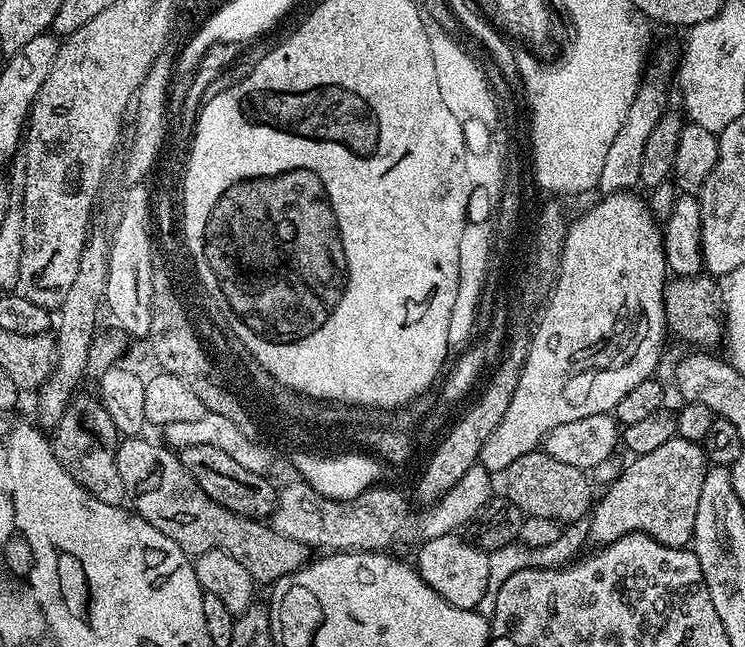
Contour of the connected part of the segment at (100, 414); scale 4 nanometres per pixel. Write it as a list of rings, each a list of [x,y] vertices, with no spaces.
[[[73,399],[64,411],[64,417],[56,423],[56,437],[52,436],[50,440],[52,452],[66,470],[66,474],[70,474],[70,478],[74,478],[78,486],[82,486],[90,495],[98,498],[98,502],[123,505],[126,497],[116,461],[116,426],[99,399],[80,399]]]

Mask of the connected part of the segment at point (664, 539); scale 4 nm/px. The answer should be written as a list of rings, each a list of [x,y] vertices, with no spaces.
[[[679,438],[665,442],[650,454],[629,459],[624,473],[608,488],[604,497],[595,501],[590,513],[588,536],[596,546],[612,544],[627,532],[641,532],[654,538],[659,544],[671,548],[688,548],[694,535],[694,518],[698,514],[698,498],[702,494],[702,482],[706,478],[710,461],[701,445]]]

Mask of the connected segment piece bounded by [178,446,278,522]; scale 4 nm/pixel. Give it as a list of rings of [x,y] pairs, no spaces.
[[[186,446],[179,449],[178,455],[182,466],[190,470],[194,482],[218,502],[218,506],[226,506],[226,510],[234,510],[234,514],[242,514],[251,520],[267,521],[276,508],[278,495],[277,485],[272,485],[265,474],[254,474],[254,470],[246,470],[239,462],[234,462],[230,454],[218,450],[218,446]]]

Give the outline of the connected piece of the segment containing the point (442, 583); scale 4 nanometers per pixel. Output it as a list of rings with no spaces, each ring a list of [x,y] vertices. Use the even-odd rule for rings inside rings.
[[[460,534],[439,536],[433,540],[425,540],[419,546],[420,553],[414,559],[414,567],[420,577],[450,606],[479,609],[484,595],[488,592],[488,579],[492,576],[492,568],[488,565],[489,553],[475,543],[467,544]]]

